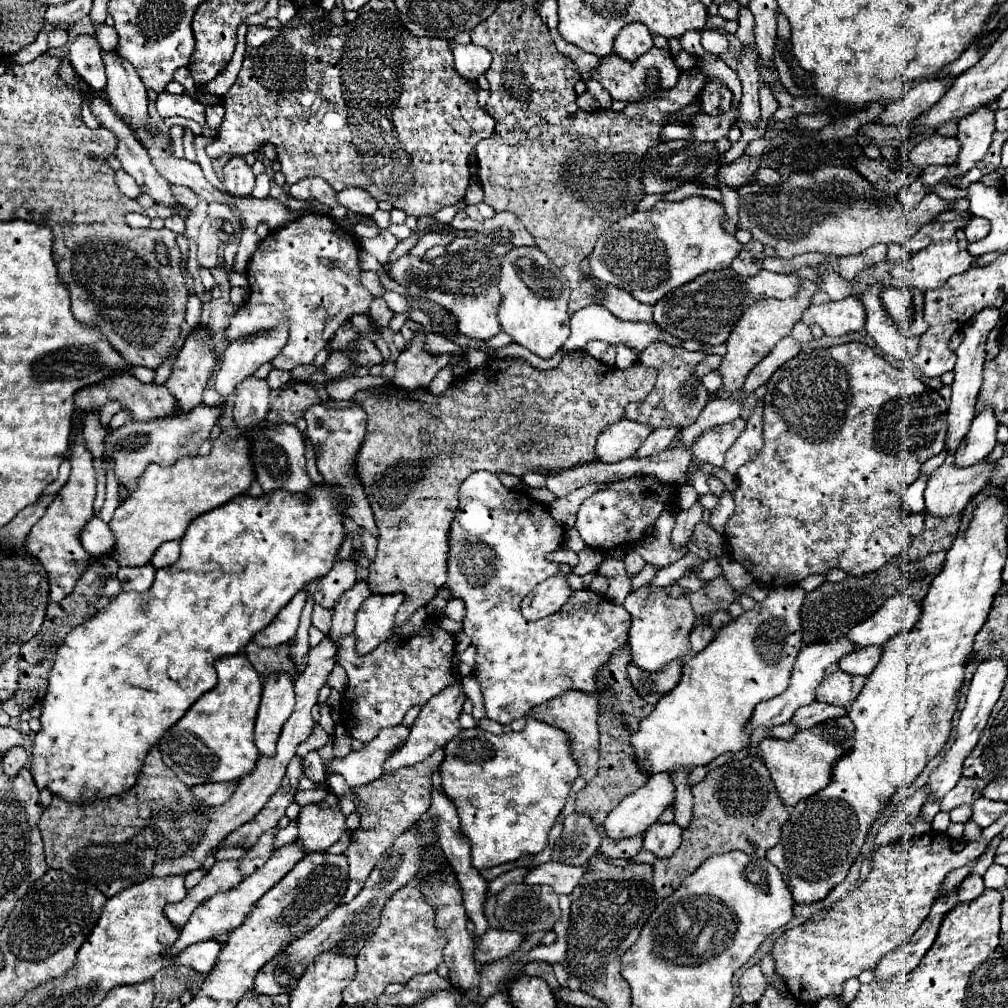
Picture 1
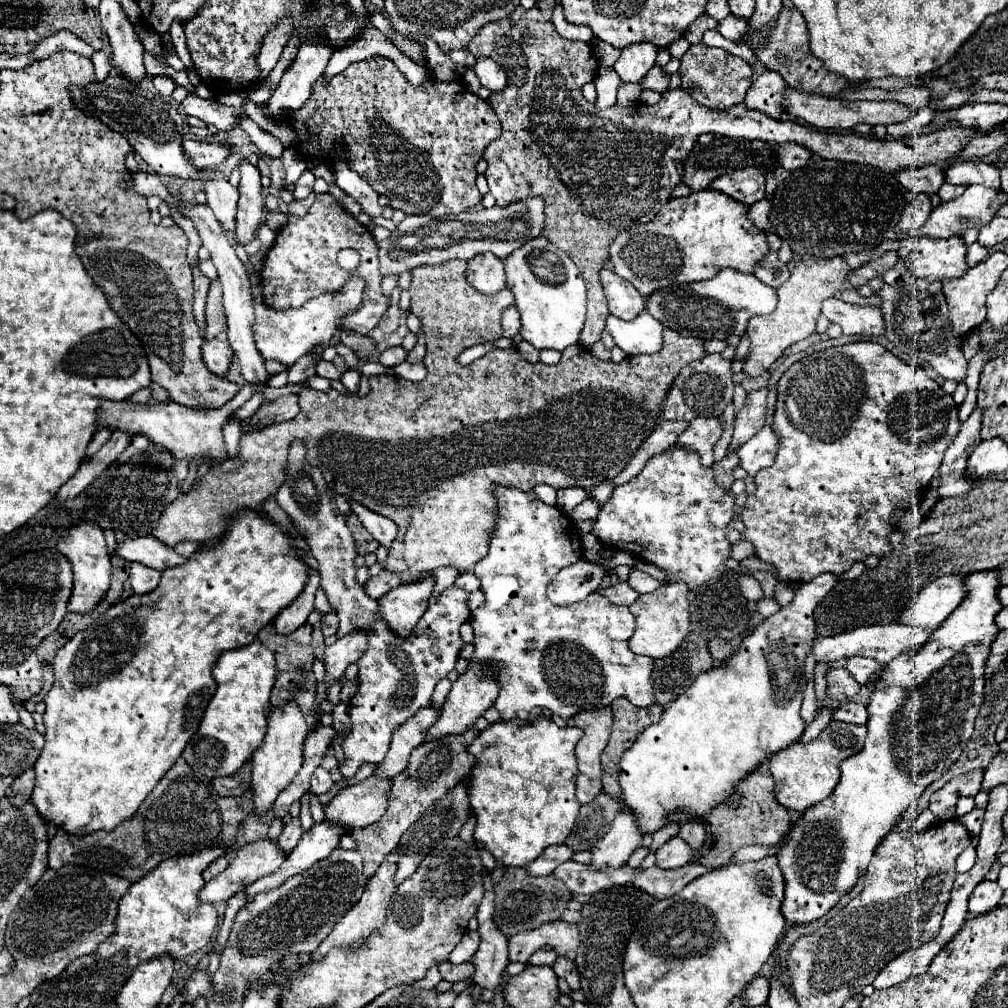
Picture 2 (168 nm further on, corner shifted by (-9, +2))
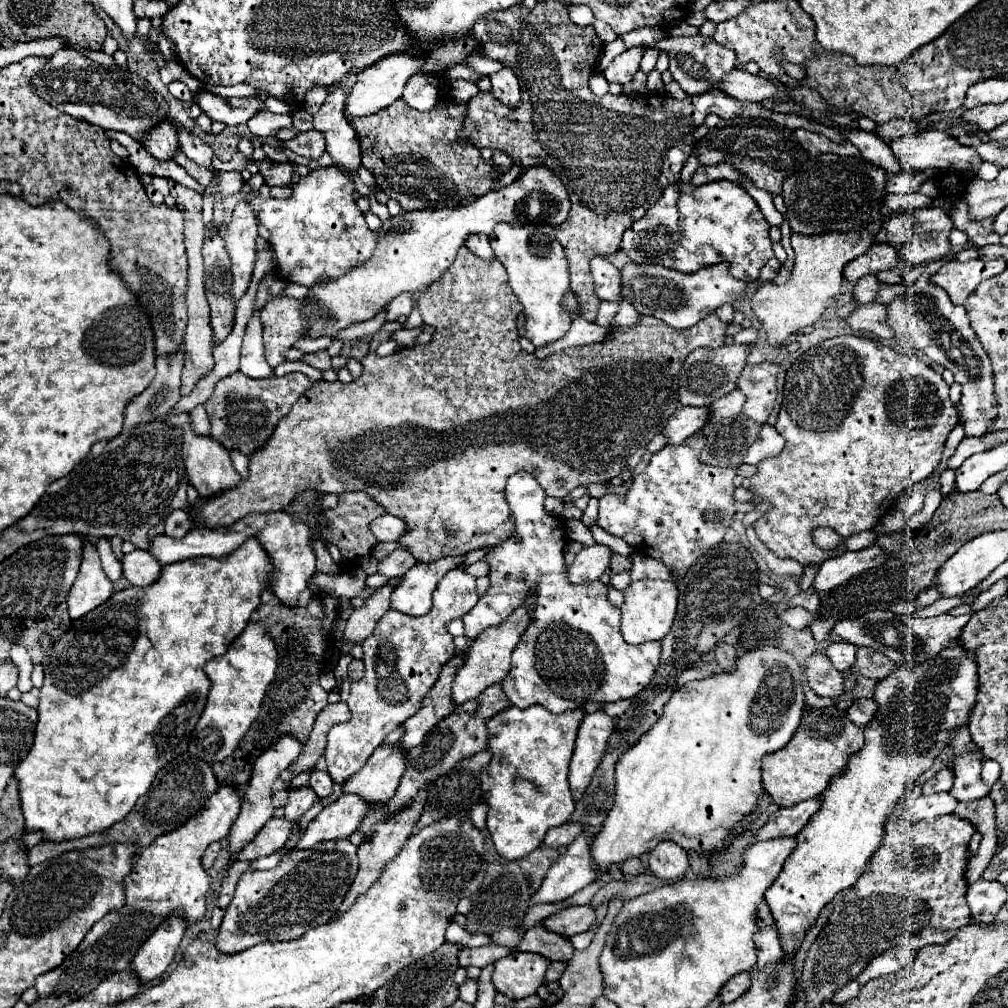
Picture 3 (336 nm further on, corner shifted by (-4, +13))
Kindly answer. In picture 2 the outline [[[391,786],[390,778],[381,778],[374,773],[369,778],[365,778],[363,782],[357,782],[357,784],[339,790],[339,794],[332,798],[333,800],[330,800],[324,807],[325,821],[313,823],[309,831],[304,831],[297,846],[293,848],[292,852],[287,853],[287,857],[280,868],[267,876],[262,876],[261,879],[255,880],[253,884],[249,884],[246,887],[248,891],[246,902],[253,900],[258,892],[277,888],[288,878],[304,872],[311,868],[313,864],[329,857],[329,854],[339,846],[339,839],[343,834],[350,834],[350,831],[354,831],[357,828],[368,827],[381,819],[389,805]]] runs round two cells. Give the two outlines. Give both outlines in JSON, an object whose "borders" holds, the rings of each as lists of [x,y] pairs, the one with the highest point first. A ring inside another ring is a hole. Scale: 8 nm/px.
{"borders":[[[[375,775],[339,790],[324,807],[325,821],[348,831],[365,828],[377,822],[389,805],[390,778]]],[[[328,821],[313,823],[311,829],[304,831],[301,835],[292,852],[287,853],[280,868],[267,876],[262,876],[261,879],[255,880],[253,884],[246,887],[248,891],[246,902],[253,900],[258,892],[277,888],[288,878],[304,872],[313,864],[329,857],[329,854],[339,846],[339,839],[343,834],[350,834],[350,831],[335,823],[328,823]]]]}

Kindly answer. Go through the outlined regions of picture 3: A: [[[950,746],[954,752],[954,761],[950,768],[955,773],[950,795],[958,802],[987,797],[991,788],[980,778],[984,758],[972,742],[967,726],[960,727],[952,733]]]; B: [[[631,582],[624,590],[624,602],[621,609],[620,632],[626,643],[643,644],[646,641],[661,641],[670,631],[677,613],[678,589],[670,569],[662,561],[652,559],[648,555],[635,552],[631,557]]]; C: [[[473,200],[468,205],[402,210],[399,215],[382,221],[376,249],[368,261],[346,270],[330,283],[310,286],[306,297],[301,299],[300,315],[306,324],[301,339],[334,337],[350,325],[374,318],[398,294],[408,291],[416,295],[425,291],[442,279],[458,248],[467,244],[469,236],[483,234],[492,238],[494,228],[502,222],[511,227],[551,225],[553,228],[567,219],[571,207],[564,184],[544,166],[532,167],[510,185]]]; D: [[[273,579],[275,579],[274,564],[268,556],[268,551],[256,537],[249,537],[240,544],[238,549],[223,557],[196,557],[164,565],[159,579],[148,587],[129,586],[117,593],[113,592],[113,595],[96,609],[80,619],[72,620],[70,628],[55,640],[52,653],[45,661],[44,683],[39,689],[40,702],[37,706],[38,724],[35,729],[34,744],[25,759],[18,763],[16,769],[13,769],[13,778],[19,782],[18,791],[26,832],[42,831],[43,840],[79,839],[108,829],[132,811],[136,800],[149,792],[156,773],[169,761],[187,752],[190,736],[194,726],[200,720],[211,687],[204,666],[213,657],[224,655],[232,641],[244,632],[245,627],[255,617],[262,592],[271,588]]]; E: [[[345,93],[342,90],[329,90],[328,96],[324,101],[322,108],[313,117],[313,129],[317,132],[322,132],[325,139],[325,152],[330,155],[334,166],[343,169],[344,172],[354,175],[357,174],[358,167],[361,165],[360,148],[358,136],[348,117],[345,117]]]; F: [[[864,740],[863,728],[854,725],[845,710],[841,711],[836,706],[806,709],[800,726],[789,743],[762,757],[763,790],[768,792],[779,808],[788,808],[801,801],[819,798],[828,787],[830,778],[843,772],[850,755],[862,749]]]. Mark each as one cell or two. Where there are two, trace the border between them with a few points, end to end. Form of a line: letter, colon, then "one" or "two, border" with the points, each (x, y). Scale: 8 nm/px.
A: one
B: two, border (672, 580), (642, 578), (631, 582)
C: one
D: one
E: one
F: one

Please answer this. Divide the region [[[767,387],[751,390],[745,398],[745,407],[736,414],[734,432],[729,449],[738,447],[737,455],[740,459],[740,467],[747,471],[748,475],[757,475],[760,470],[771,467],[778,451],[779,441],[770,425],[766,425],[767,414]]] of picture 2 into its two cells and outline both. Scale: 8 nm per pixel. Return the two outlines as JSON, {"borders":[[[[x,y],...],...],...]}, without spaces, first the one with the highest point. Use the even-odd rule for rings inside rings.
{"borders":[[[[767,387],[751,390],[745,398],[745,407],[736,414],[734,432],[729,449],[739,447],[758,434],[766,425]]],[[[765,425],[753,438],[746,440],[737,449],[740,467],[748,475],[757,475],[760,470],[771,467],[778,451],[779,441],[770,425]]]]}

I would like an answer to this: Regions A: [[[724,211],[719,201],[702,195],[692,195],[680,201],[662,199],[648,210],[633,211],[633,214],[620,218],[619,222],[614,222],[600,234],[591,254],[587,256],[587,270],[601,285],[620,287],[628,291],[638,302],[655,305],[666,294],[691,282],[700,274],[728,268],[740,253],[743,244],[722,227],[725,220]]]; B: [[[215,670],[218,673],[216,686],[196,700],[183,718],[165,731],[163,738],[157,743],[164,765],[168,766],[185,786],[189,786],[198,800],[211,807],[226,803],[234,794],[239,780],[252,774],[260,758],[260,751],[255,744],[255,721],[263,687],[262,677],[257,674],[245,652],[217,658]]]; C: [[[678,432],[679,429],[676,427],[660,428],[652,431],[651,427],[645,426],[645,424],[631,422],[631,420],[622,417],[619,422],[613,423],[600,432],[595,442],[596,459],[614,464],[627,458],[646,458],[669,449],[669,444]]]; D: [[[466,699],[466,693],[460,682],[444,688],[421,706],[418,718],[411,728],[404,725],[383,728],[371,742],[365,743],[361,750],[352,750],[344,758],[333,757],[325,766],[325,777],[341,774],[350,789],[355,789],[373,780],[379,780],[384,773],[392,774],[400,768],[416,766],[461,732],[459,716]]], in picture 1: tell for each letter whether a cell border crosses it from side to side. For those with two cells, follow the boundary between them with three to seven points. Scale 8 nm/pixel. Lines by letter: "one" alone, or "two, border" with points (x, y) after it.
A: one
B: two, border (237, 782), (199, 783), (190, 788)
C: two, border (652, 431), (641, 442), (631, 457)
D: two, border (409, 728), (403, 742), (384, 760), (382, 767), (385, 772)

